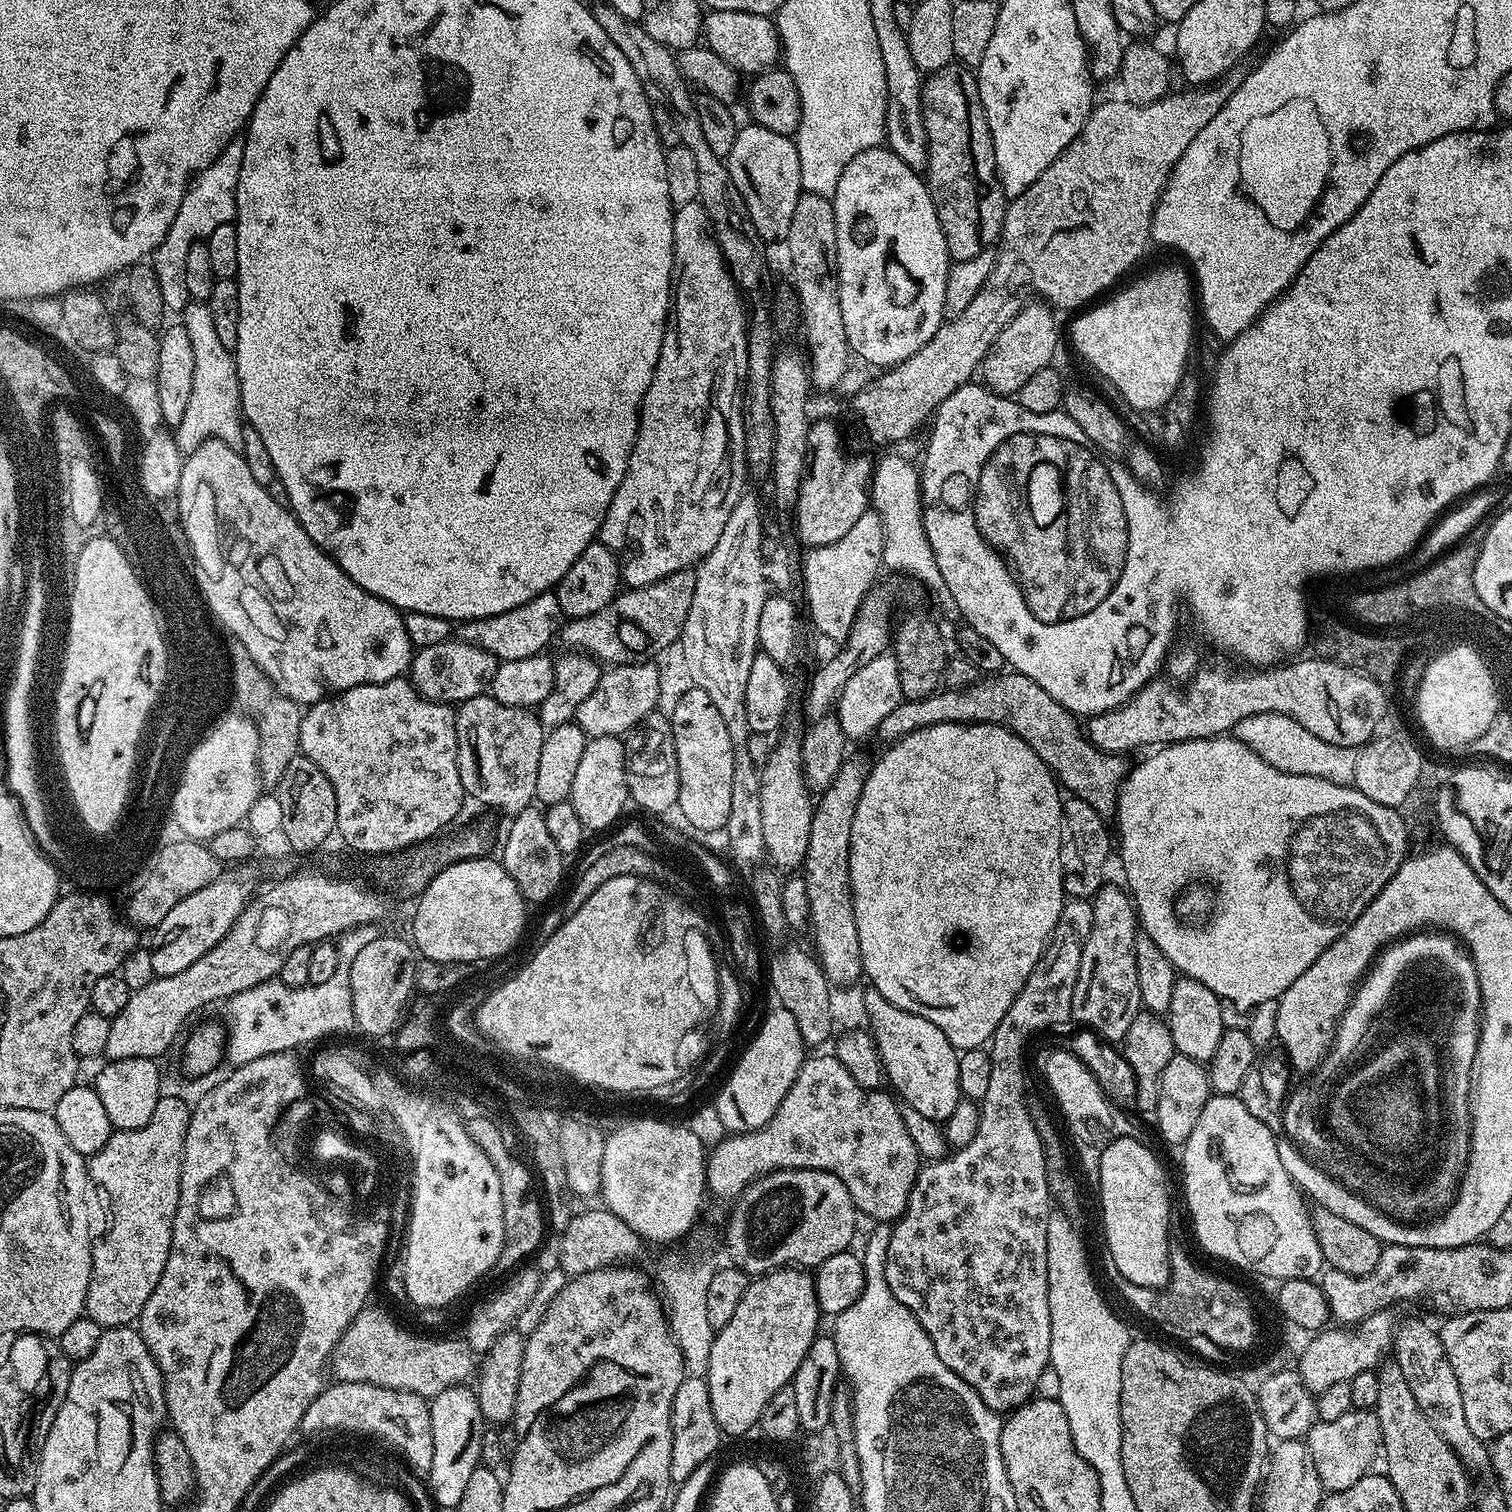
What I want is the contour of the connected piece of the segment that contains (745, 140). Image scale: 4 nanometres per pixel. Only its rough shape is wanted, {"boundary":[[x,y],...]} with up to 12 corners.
{"boundary":[[748,122],[726,157],[760,239],[787,241],[795,139]]}

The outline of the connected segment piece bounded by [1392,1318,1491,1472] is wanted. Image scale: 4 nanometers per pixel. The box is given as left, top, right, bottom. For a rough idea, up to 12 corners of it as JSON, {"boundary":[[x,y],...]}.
{"boundary":[[1416,1318],[1393,1337],[1420,1412],[1474,1472],[1489,1447],[1466,1423],[1439,1333]]}

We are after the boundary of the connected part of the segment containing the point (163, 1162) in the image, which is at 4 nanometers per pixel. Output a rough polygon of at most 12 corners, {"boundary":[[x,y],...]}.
{"boundary":[[161,1095],[113,1131],[88,1175],[112,1225],[84,1310],[140,1319],[170,1258],[192,1109]]}

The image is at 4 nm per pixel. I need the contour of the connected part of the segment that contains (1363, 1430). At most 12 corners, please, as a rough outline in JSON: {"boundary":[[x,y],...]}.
{"boundary":[[1372,1410],[1317,1422],[1306,1443],[1325,1493],[1369,1475],[1382,1448]]}

